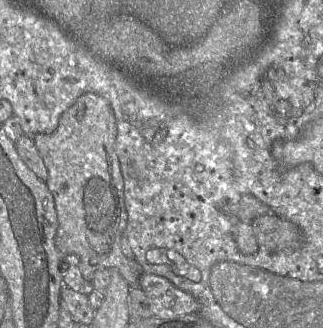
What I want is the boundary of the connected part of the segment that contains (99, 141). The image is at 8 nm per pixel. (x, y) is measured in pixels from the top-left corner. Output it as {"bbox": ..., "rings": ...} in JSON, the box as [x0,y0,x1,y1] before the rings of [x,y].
{"bbox":[33,93,144,286],"rings":[[[85,93],[66,110],[55,131],[33,136],[35,146],[47,171],[46,185],[53,195],[58,220],[55,237],[56,248],[64,255],[73,254],[79,258],[82,277],[92,282],[95,271],[116,268],[129,286],[139,286],[144,275],[136,260],[128,259],[122,252],[121,240],[127,225],[127,211],[124,197],[124,180],[119,159],[115,151],[117,137],[116,122],[108,101],[96,94]]]}

